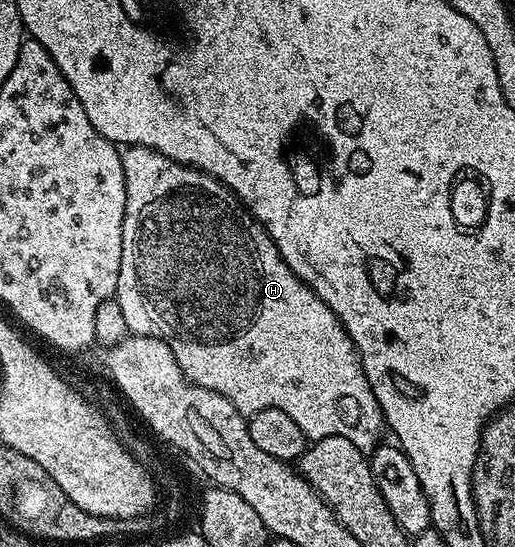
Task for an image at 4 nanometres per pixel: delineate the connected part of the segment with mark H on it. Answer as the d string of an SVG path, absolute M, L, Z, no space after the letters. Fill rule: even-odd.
M144 145L126 146L122 154L125 171L125 223L121 227L121 271L117 275L114 298L121 305L128 330L134 336L156 337L166 343L191 384L225 395L225 399L232 401L244 415L266 409L285 411L285 415L289 415L289 419L293 419L293 423L297 423L297 427L301 427L301 431L305 431L305 435L312 442L341 435L341 439L349 439L349 443L361 450L374 450L381 441L379 432L385 429L383 412L373 395L369 379L365 379L363 364L359 361L354 343L349 339L347 328L339 322L339 316L299 276L293 275L292 269L281 259L275 240L268 235L267 230L258 223L252 224L250 241L239 222L241 209L237 204L236 194L208 173L202 173L191 165L177 163L161 155L156 149Z

